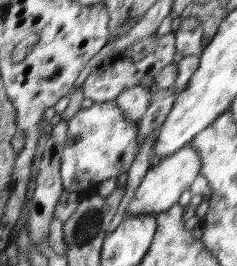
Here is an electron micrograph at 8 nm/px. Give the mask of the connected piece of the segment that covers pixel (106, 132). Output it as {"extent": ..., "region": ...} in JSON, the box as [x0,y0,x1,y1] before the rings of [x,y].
{"extent":[60,100,139,193],"region":[[[114,100],[94,102],[92,107],[78,111],[67,121],[65,146],[61,153],[60,176],[63,191],[90,193],[96,186],[112,177],[118,178],[132,167],[139,150],[138,123],[126,121]]]}

